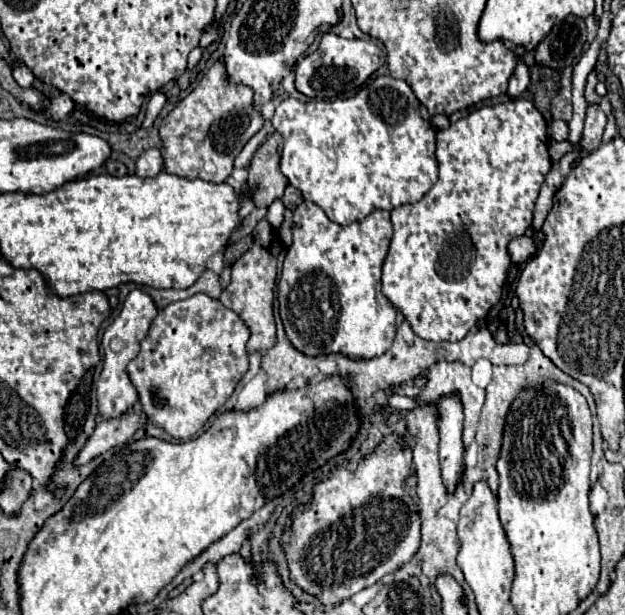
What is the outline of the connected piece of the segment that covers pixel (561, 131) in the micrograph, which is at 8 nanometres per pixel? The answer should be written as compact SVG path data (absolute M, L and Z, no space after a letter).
M554 119L550 125L548 125L548 135L554 139L554 141L564 141L568 139L568 123L562 121L562 119Z

